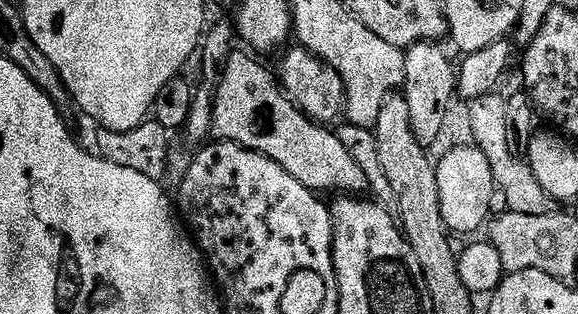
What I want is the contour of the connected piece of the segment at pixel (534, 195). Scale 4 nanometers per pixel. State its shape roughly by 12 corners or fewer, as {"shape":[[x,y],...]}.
{"shape":[[508,101],[470,105],[474,147],[508,211],[544,216],[551,202],[526,161],[511,153]]}

